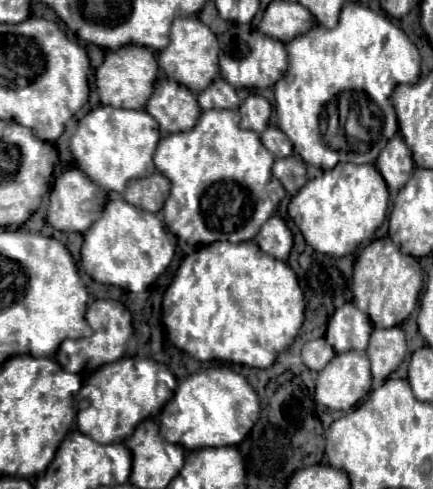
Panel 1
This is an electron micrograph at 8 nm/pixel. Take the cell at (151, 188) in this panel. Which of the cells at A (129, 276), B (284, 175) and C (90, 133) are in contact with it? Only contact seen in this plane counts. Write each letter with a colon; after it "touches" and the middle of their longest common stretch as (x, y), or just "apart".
A: touches (140, 207)
B: apart
C: touches (137, 178)

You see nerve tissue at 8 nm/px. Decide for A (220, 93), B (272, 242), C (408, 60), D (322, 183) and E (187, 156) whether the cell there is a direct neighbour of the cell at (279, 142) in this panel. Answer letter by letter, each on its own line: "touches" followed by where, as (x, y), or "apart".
A: apart
B: apart
C: touches (283, 133)
D: apart
E: touches (265, 146)

